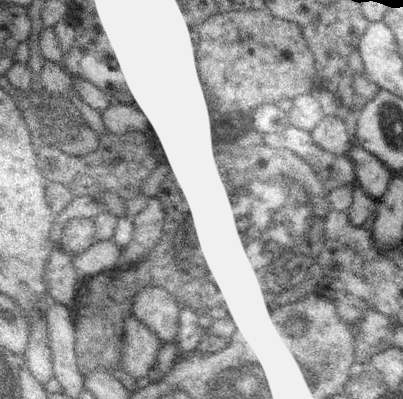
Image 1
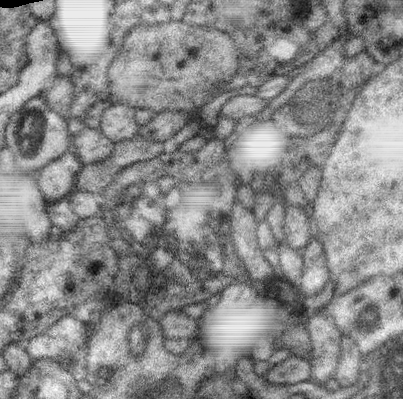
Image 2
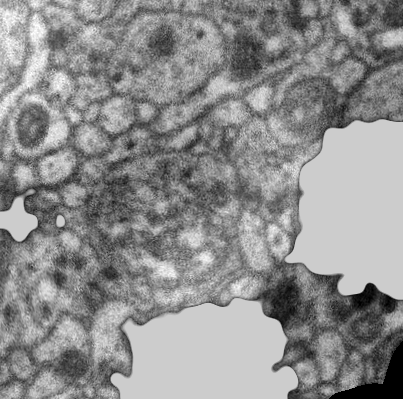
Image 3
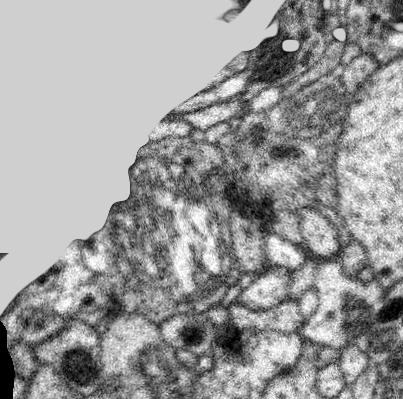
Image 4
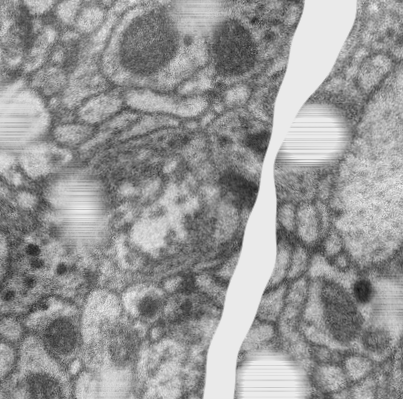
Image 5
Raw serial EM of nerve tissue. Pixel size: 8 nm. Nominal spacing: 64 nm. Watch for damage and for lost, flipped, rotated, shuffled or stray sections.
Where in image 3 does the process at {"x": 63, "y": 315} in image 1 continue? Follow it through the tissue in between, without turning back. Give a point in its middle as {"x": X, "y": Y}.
{"x": 329, "y": 350}

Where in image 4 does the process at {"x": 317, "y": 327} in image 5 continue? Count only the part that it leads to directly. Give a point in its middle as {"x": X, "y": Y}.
{"x": 384, "y": 322}

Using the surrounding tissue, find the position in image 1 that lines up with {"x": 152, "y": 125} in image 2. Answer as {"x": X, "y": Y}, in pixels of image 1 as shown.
{"x": 275, "y": 112}

